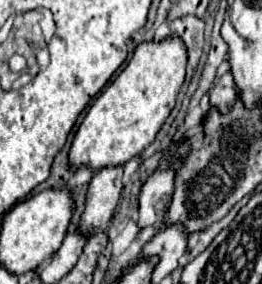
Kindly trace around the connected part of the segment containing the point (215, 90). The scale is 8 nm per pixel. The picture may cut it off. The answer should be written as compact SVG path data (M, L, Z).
M224 73L220 77L220 81L210 89L210 103L212 107L216 107L218 111L222 111L222 115L230 113L230 109L236 103L236 89L234 89L234 81L232 81L232 73Z

